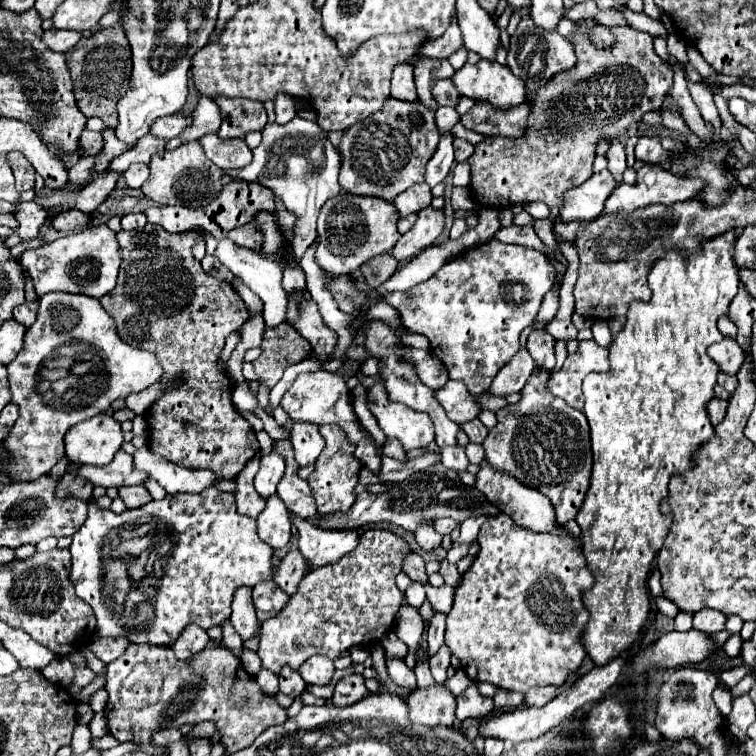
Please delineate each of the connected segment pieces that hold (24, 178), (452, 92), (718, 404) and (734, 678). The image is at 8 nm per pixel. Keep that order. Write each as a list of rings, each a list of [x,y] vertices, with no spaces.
[[[9,152],[9,154],[7,154],[7,162],[9,162],[9,166],[13,168],[13,174],[15,174],[15,188],[17,188],[19,192],[23,192],[23,190],[33,190],[37,172],[35,172],[35,168],[29,164],[29,160],[27,160],[21,152]]]
[[[439,80],[433,88],[433,98],[437,100],[439,106],[455,106],[457,98],[459,98],[459,92],[451,84],[451,80]]]
[[[713,398],[713,400],[707,404],[707,414],[709,414],[709,420],[711,420],[713,426],[717,426],[717,424],[723,420],[725,410],[727,410],[727,400]]]
[[[741,664],[741,666],[727,668],[727,670],[719,672],[719,678],[721,678],[721,682],[725,682],[725,684],[729,684],[729,686],[735,686],[749,670],[753,670],[753,668],[747,668],[745,664]]]

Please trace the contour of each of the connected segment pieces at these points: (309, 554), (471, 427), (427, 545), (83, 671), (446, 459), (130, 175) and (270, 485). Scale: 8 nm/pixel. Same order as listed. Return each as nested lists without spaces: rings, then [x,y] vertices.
[[[295,518],[299,530],[299,550],[307,560],[309,570],[337,562],[355,548],[359,530],[323,530],[303,518]]]
[[[471,420],[471,422],[463,424],[463,430],[465,430],[467,436],[471,438],[471,442],[479,442],[479,444],[481,444],[481,442],[487,438],[487,434],[489,434],[487,426],[485,426],[481,420]]]
[[[427,524],[423,528],[417,528],[415,540],[417,540],[419,548],[425,550],[425,552],[431,552],[431,550],[435,550],[435,548],[441,546],[441,534],[437,534],[433,530],[433,524]]]
[[[77,668],[77,670],[75,670],[75,680],[73,680],[73,684],[85,688],[85,686],[91,684],[93,680],[95,680],[95,672],[93,672],[93,670],[89,670],[89,668]]]
[[[459,446],[459,448],[443,448],[441,456],[443,456],[441,462],[447,468],[455,470],[455,472],[465,472],[469,468],[469,460],[465,456],[465,448],[463,446]]]
[[[131,164],[123,176],[125,176],[129,188],[141,188],[149,176],[149,168],[147,168],[147,164]]]
[[[279,454],[261,456],[261,468],[255,476],[255,490],[267,498],[277,492],[277,484],[285,472],[285,458]]]

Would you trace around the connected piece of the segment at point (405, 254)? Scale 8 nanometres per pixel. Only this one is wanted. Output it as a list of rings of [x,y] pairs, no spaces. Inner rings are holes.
[[[423,208],[419,212],[417,222],[413,224],[413,228],[409,232],[405,232],[395,246],[389,250],[389,254],[399,262],[411,262],[417,254],[421,254],[425,248],[433,246],[435,240],[439,238],[439,234],[443,232],[443,210],[435,210],[435,208]]]

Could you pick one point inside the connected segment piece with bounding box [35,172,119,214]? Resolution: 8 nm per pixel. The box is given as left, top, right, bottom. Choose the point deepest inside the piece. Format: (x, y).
(89, 199)

